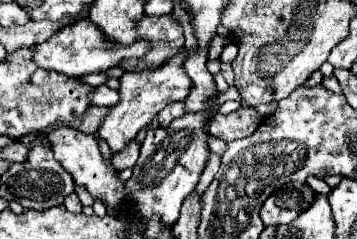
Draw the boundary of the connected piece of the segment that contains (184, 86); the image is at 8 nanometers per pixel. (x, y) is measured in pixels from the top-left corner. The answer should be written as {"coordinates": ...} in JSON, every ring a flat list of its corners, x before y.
{"coordinates":[[184,53,172,57,172,61,168,65,162,65,156,71,142,71,142,73,124,73,120,77,120,101,112,107,108,107,108,115,104,117,104,121,100,123,96,137,106,141,108,147,112,149,112,153,120,151,126,147,126,143,130,143,136,133,140,129,144,129,158,111,162,111,168,103,172,101,182,101,184,95,188,95,188,75,184,75,182,69,182,61,184,61]]}

